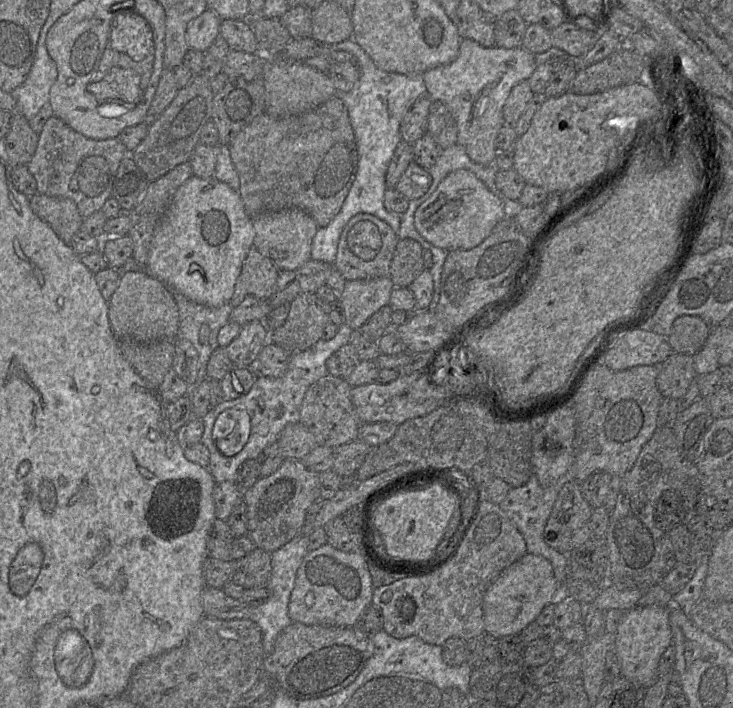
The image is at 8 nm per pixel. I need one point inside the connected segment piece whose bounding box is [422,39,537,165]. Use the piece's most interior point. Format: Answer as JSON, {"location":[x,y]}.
{"location":[475,86]}

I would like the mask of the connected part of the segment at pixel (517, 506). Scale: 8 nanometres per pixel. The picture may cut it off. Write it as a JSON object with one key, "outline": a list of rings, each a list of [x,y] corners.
{"outline":[[[569,472],[561,476],[555,484],[548,488],[543,488],[536,475],[531,474],[526,484],[521,487],[511,488],[506,498],[499,504],[501,510],[513,522],[525,540],[527,554],[542,556],[547,559],[553,568],[555,579],[559,585],[566,582],[566,555],[548,546],[544,540],[544,530],[551,514],[552,508],[562,487],[573,481]]]}

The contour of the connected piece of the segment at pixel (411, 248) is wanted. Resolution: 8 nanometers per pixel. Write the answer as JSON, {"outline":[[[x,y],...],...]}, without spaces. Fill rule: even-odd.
{"outline":[[[399,239],[389,272],[394,287],[409,288],[424,270],[422,246],[413,239]]]}

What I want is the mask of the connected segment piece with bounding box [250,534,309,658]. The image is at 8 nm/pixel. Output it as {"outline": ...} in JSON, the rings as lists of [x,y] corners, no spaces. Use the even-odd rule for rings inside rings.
{"outline":[[[298,534],[293,540],[271,553],[271,573],[266,585],[269,597],[261,605],[250,609],[250,620],[255,622],[262,632],[265,658],[272,654],[279,633],[292,623],[288,614],[288,604],[294,588],[297,571],[308,553],[308,541],[309,534]]]}

